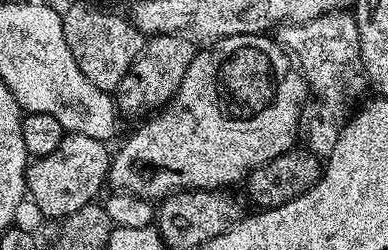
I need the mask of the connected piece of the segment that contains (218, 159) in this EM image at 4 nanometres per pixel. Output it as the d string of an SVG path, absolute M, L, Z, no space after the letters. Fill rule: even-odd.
M244 34L243 36L231 36L230 38L219 38L212 43L210 50L204 48L198 49L197 55L191 60L191 68L187 68L187 76L183 76L183 84L179 84L176 95L171 103L170 108L160 111L150 122L145 122L118 150L112 155L109 163L108 185L117 192L129 192L134 189L133 186L133 169L136 166L146 166L147 169L153 170L153 178L157 181L157 186L162 191L162 195L168 196L178 190L220 190L222 188L233 188L233 185L244 183L250 172L275 160L275 156L288 154L294 149L293 146L293 129L298 129L299 114L297 118L297 106L293 103L293 98L289 95L289 90L281 86L285 82L285 77L289 74L291 67L291 58L283 49L280 42L265 34Z

